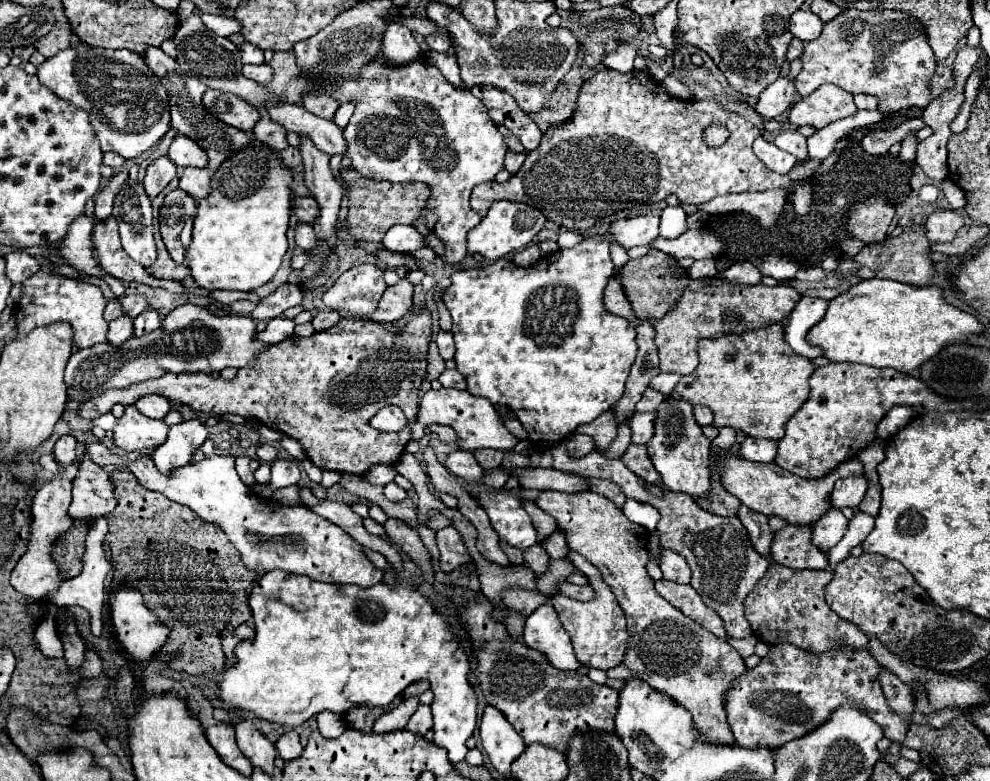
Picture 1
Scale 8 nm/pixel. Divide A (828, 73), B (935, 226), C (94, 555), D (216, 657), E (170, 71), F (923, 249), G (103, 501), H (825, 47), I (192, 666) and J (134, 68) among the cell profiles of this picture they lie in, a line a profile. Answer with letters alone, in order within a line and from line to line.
A H
B
C
D I
E
F
G
J

